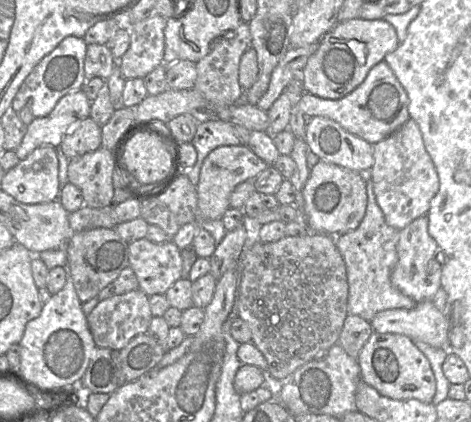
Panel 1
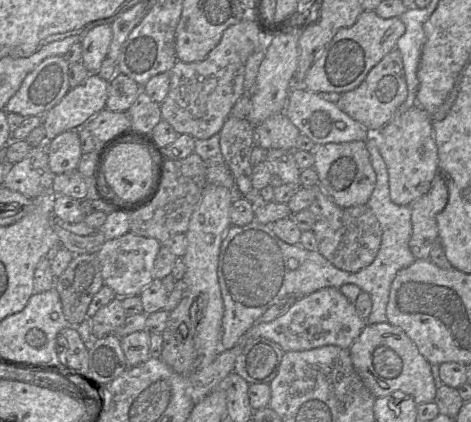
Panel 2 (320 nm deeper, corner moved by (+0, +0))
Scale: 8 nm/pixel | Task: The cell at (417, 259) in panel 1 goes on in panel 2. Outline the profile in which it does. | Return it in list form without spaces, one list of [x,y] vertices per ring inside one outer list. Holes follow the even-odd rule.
[[[438,174],[429,191],[411,204],[412,234],[409,247],[416,259],[430,259],[433,244],[438,240],[437,215],[447,202],[447,184]]]

